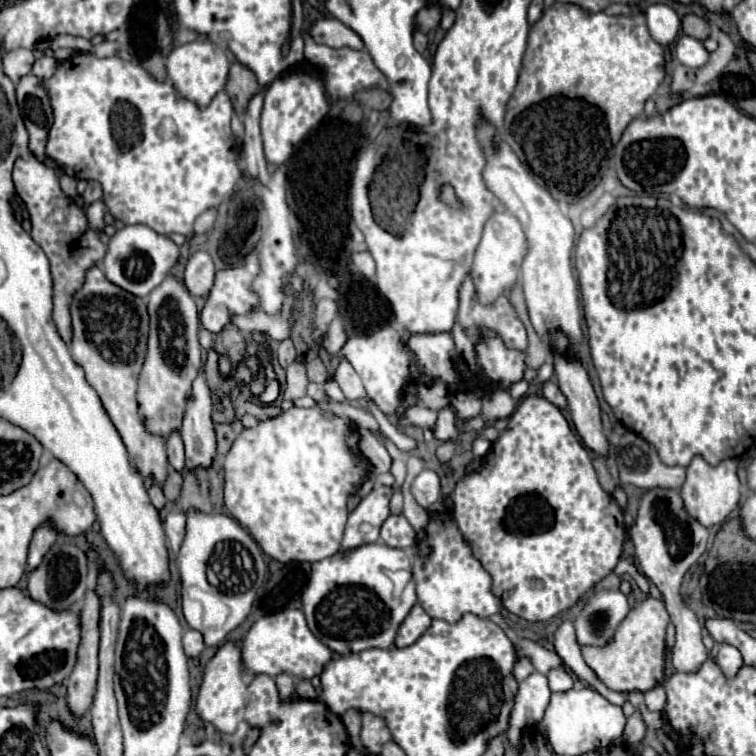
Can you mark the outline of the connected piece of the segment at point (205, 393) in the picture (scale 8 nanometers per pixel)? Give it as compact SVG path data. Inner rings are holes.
M200 376L194 380L192 400L188 400L182 424L182 440L186 446L186 470L212 470L212 460L218 456L216 430L210 418L212 412L212 394L206 386L206 378Z

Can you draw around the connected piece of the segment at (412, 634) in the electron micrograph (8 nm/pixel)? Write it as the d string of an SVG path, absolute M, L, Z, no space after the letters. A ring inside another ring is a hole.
M414 604L414 608L410 610L410 614L406 616L406 620L400 624L394 644L398 648L414 644L428 630L430 622L432 622L432 618L424 612L424 608L420 604Z

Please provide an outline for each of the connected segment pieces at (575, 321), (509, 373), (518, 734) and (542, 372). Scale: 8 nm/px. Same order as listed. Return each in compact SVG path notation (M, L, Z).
M486 118L478 120L476 136L486 156L486 168L482 172L486 188L490 188L490 192L508 208L508 212L512 212L520 220L528 238L528 254L522 262L520 278L530 320L546 344L550 344L552 330L566 332L572 342L568 354L574 354L578 338L582 336L578 282L572 270L574 226L562 214L558 202L554 202L554 198L532 180L518 156L514 156L512 148L504 140L496 140L496 128Z
M484 334L476 344L478 362L490 382L500 384L504 390L512 382L522 380L524 372L524 352L508 350L498 336Z
M532 672L524 682L520 682L516 700L514 700L514 710L510 716L510 728L508 728L508 738L514 746L520 746L522 734L528 726L538 726L544 710L550 700L550 688L548 680L540 672Z
M548 362L541 366L538 370L537 377L534 380L535 384L542 384L548 380L554 380L554 367L551 362Z

